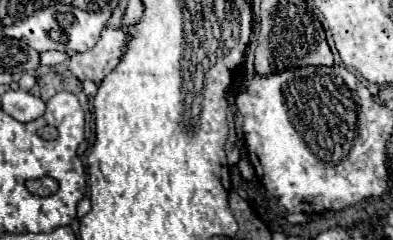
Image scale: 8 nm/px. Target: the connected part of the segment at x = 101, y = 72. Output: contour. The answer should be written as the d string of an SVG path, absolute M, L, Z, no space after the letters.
M104 26L98 44L82 54L74 54L70 58L70 72L78 80L92 80L100 84L120 62L124 32L118 26Z

